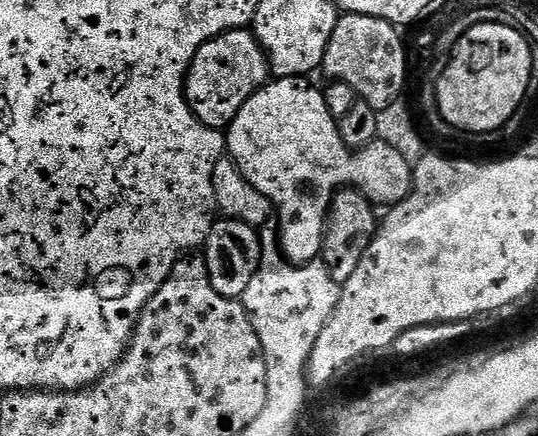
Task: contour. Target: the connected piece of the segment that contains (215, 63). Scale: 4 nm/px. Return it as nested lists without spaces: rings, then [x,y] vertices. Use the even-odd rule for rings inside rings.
[[[249,28],[230,29],[196,51],[186,72],[186,101],[200,123],[226,131],[236,119],[240,107],[244,107],[251,95],[267,84],[270,76],[270,62],[253,32]]]

